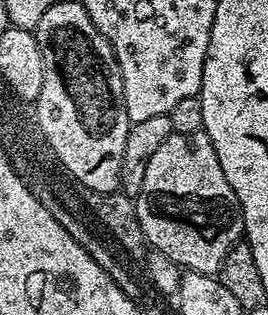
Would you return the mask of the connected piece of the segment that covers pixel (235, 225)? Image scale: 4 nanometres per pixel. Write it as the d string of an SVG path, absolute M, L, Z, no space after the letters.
M204 131L191 135L174 132L163 139L155 155L151 155L151 163L147 163L143 187L135 200L137 218L146 242L182 270L191 273L220 274L223 259L227 259L227 251L231 251L231 247L242 240L245 232L239 199L235 191L231 191L231 183L227 183L227 175L223 175L223 167L219 167L219 155L215 155L215 147Z

